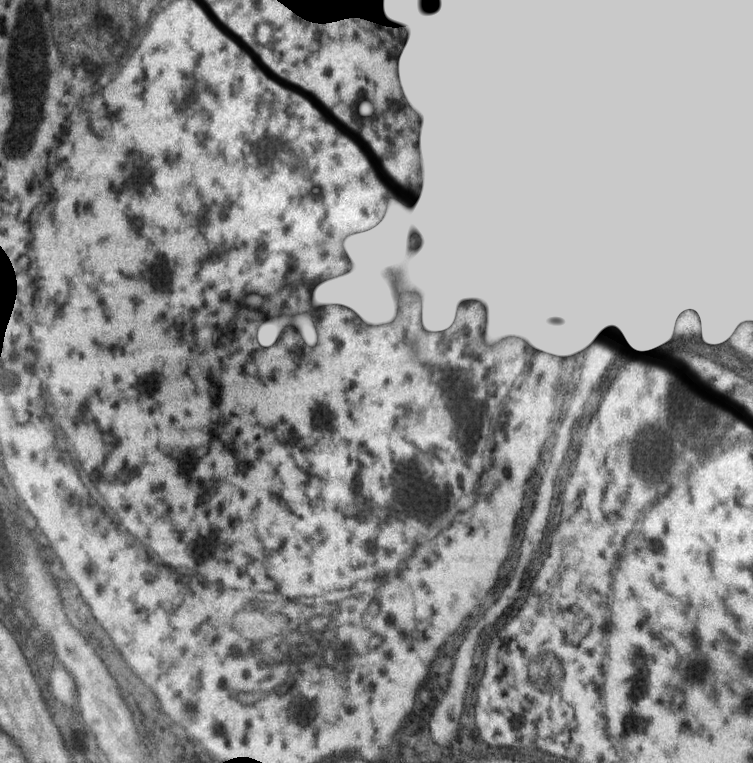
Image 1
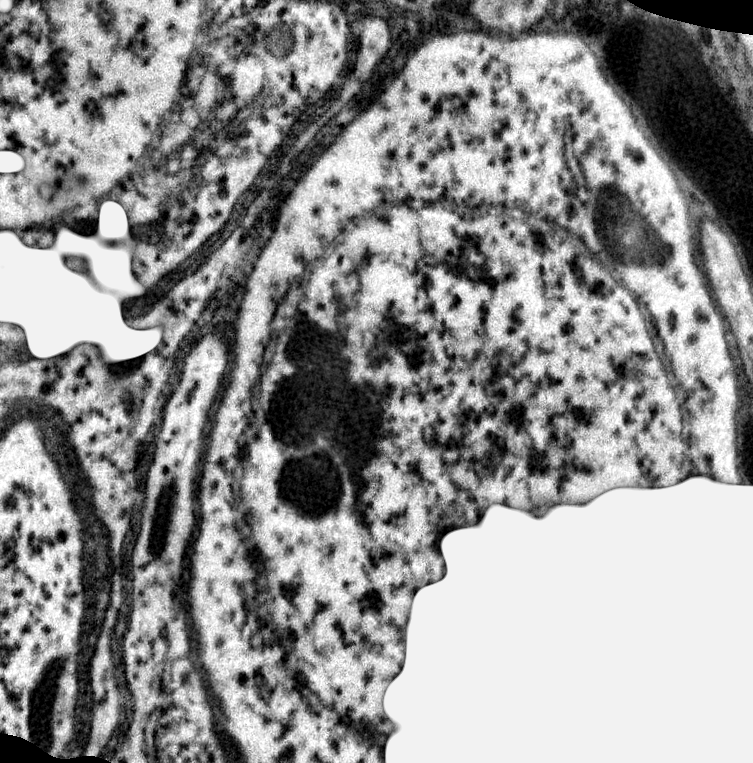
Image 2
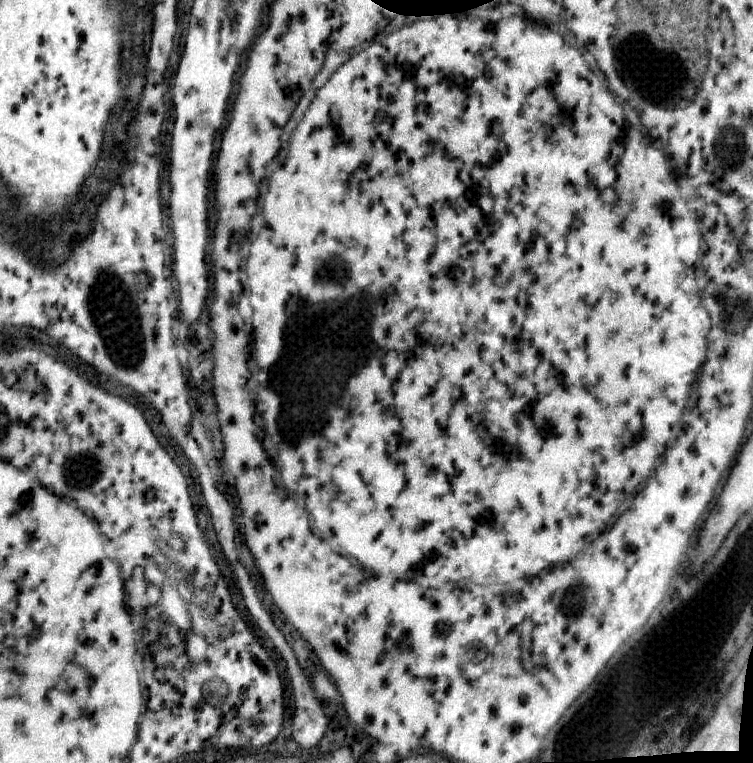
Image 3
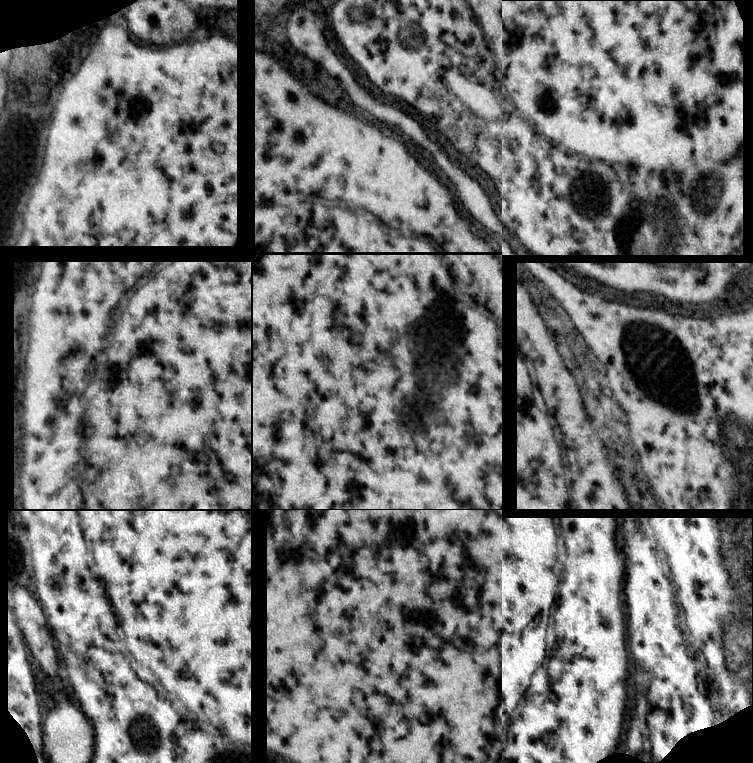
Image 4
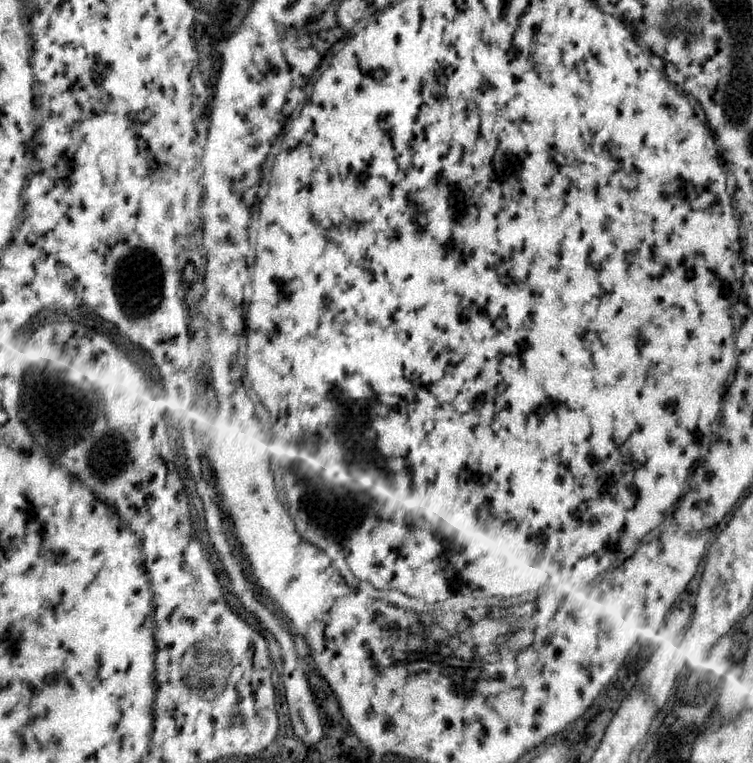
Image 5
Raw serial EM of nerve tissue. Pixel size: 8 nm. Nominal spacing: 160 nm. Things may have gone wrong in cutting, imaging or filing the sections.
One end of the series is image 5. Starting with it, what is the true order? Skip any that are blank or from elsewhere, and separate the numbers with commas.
5, 1, 4, 3, 2

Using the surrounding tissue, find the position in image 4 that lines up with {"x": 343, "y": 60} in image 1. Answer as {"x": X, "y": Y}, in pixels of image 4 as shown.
{"x": 497, "y": 699}

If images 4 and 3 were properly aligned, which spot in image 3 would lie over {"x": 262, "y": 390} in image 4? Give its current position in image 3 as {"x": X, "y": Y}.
{"x": 485, "y": 418}

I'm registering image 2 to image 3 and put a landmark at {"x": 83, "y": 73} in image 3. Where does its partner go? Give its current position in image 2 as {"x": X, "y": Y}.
{"x": 33, "y": 633}

